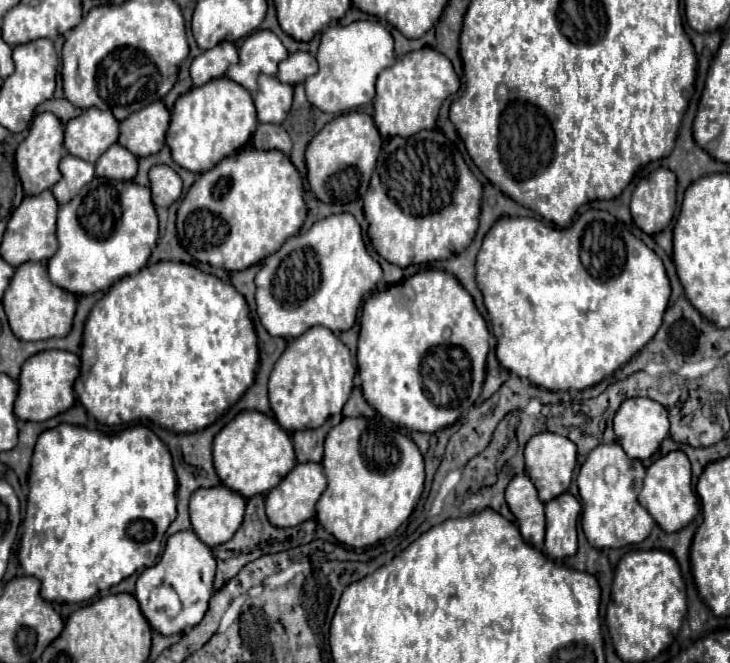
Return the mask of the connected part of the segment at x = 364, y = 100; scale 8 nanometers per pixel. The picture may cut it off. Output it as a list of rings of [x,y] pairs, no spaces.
[[[357,20],[347,26],[341,26],[337,22],[329,24],[321,32],[321,44],[317,52],[319,70],[305,80],[307,100],[315,108],[333,114],[341,114],[345,110],[369,104],[375,96],[377,74],[395,62],[393,44],[395,42],[391,32],[381,22]]]

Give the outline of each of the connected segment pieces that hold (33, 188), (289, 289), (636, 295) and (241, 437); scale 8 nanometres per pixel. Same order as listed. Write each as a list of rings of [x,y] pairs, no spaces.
[[[41,112],[33,118],[31,130],[27,138],[19,144],[15,162],[17,162],[17,174],[23,184],[23,190],[27,196],[41,194],[47,188],[53,188],[53,184],[61,178],[59,172],[59,160],[65,156],[63,148],[63,124],[53,112]]]
[[[333,214],[315,222],[305,234],[289,238],[275,254],[267,256],[263,268],[259,270],[257,284],[257,314],[261,324],[271,336],[297,338],[313,326],[327,326],[335,334],[349,330],[355,324],[357,310],[363,298],[381,280],[379,262],[367,252],[363,232],[353,214]]]
[[[589,208],[585,214],[581,214],[571,226],[567,228],[553,228],[543,224],[535,218],[521,218],[521,216],[503,216],[493,224],[493,228],[485,234],[485,240],[481,244],[481,250],[477,254],[477,286],[483,294],[485,308],[491,320],[493,334],[497,338],[497,360],[503,368],[507,368],[511,374],[531,380],[535,386],[543,386],[555,392],[561,390],[585,390],[597,382],[601,382],[605,376],[613,374],[621,364],[629,362],[661,328],[663,312],[669,302],[671,284],[665,272],[665,266],[661,258],[645,246],[643,240],[635,238],[625,224],[621,224],[617,218],[613,218],[607,210],[593,210]]]
[[[257,410],[239,412],[215,436],[213,460],[221,484],[225,484],[235,492],[241,492],[241,496],[245,498],[251,498],[255,494],[267,494],[267,490],[275,488],[287,476],[287,472],[297,464],[291,434],[285,432],[275,418]]]

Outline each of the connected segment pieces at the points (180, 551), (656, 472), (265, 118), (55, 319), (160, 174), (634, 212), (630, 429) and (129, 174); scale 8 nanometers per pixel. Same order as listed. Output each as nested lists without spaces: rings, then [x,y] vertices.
[[[193,530],[177,532],[169,536],[161,560],[141,572],[135,598],[139,600],[141,612],[149,620],[151,628],[161,634],[179,634],[203,620],[207,602],[213,594],[213,578],[215,558],[211,554],[211,548],[201,542]]]
[[[673,450],[661,458],[657,458],[647,468],[647,478],[639,494],[639,504],[649,510],[653,520],[665,530],[665,532],[677,532],[685,528],[697,514],[699,514],[699,502],[691,486],[691,464],[685,452]]]
[[[261,76],[259,90],[255,94],[255,108],[259,122],[281,124],[291,110],[293,86],[281,84],[277,76]]]
[[[25,262],[17,266],[15,276],[5,290],[3,296],[5,314],[9,318],[9,326],[19,340],[47,340],[67,336],[73,324],[77,298],[63,288],[57,288],[47,274],[47,268],[41,262]]]
[[[157,164],[149,172],[149,180],[151,180],[151,192],[153,192],[155,206],[169,208],[181,196],[183,182],[173,168],[165,164]]]
[[[657,168],[647,178],[639,180],[631,196],[631,216],[635,224],[647,232],[661,232],[675,212],[677,176],[669,168]]]
[[[629,398],[617,410],[613,418],[613,428],[615,428],[617,442],[621,444],[625,454],[635,460],[645,460],[657,452],[663,438],[669,434],[669,420],[665,408],[659,402],[649,398]]]
[[[113,144],[113,148],[97,160],[95,172],[97,176],[109,180],[133,180],[137,174],[137,156],[133,156],[125,146]]]

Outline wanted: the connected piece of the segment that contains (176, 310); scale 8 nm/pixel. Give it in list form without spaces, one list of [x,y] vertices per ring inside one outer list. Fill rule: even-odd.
[[[157,262],[147,264],[141,268],[141,272],[133,276],[121,278],[113,288],[93,306],[83,332],[83,348],[81,348],[81,372],[75,380],[75,394],[81,400],[81,404],[87,408],[91,416],[95,416],[97,422],[107,426],[119,426],[119,424],[131,424],[137,420],[151,420],[153,424],[159,424],[173,432],[197,432],[205,426],[213,424],[229,406],[233,406],[243,392],[253,384],[255,370],[259,362],[259,350],[257,350],[257,334],[253,328],[253,322],[249,318],[249,308],[245,298],[233,288],[231,282],[225,282],[213,274],[205,274],[199,268],[185,264],[185,262]]]

